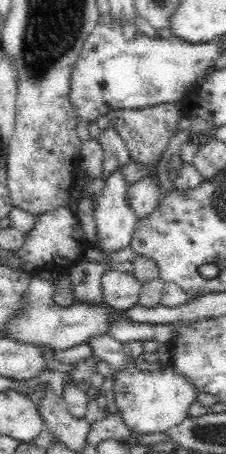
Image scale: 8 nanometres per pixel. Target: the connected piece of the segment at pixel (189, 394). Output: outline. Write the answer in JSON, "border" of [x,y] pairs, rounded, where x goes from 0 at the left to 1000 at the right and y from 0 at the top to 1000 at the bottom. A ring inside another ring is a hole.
{"border":[[[487,733],[407,742],[385,756],[407,762],[412,780],[487,806],[504,826],[496,868],[513,903],[584,949],[611,956],[730,952],[841,916],[841,894],[872,883],[885,863],[823,828],[796,826],[761,802],[677,819],[624,815],[602,806],[602,791],[566,782],[540,769],[540,756]]]}

